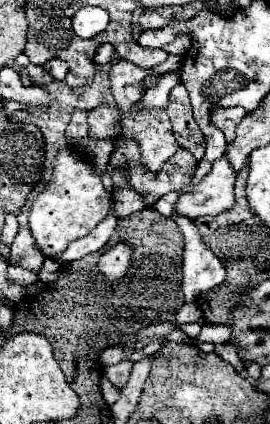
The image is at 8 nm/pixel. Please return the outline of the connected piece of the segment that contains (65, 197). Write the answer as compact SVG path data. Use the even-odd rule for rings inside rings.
M74 146L62 148L56 158L54 174L46 190L34 200L30 210L30 232L36 240L38 250L46 258L60 256L70 242L90 234L98 222L108 214L108 192L102 186L102 180L90 170L86 156L74 150Z

